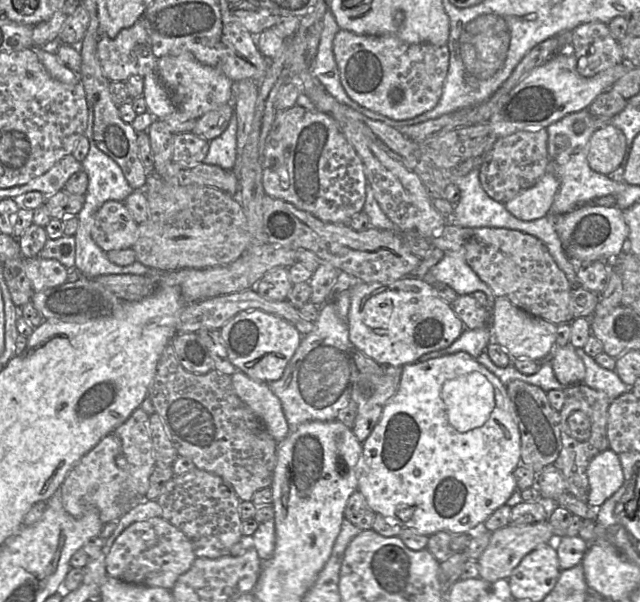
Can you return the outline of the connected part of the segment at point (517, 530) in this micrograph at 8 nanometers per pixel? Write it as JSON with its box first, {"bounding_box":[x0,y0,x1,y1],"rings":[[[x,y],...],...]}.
{"bounding_box":[478,520,555,582],"rings":[[[548,520],[525,525],[508,524],[490,533],[490,541],[478,558],[479,577],[489,582],[508,579],[521,560],[538,546],[555,543],[553,529]]]}

